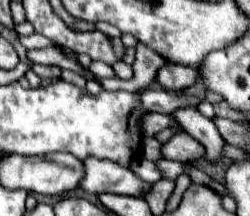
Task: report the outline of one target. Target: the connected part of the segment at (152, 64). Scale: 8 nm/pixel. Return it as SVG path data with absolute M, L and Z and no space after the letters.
M137 44L137 58L133 64L133 72L135 76L131 80L121 80L121 78L99 78L93 76L93 72L87 72L91 76L91 80L99 82L105 90L125 90L125 92L139 92L143 88L147 88L153 80L157 70L166 63L157 52L153 52L151 48L147 48L145 44Z

